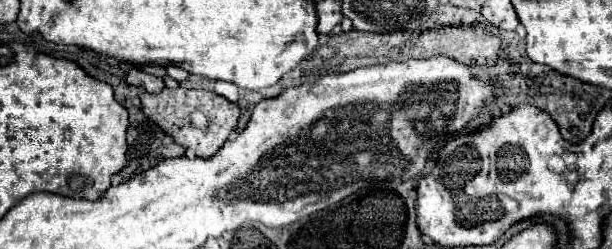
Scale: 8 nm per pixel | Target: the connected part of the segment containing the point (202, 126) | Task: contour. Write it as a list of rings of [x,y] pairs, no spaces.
[[[177,87],[177,89],[163,89],[159,95],[143,91],[139,99],[145,117],[149,117],[155,125],[159,125],[161,131],[169,135],[177,145],[191,149],[201,159],[209,159],[223,147],[223,143],[235,131],[241,115],[239,105],[229,103],[225,97],[211,91]]]

